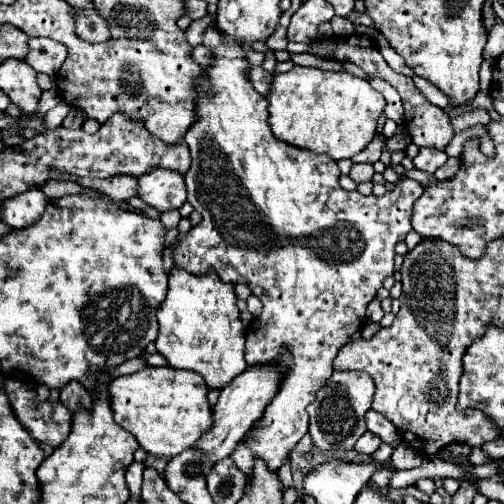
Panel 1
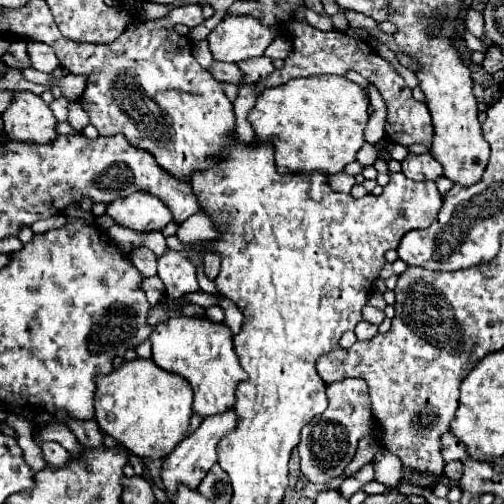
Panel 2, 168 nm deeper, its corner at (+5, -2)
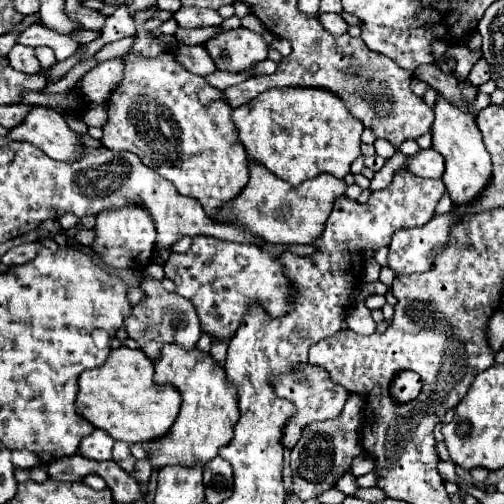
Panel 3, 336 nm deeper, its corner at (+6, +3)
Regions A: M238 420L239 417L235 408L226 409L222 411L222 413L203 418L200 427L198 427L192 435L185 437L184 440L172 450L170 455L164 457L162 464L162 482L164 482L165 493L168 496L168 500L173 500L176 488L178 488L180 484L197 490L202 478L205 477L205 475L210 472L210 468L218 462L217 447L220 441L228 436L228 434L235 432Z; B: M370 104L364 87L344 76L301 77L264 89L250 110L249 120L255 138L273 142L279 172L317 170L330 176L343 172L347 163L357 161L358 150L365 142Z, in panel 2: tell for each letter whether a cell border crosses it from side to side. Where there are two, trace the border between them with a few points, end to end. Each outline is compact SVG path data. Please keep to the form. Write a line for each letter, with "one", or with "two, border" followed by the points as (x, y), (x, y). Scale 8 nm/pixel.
A: one
B: one

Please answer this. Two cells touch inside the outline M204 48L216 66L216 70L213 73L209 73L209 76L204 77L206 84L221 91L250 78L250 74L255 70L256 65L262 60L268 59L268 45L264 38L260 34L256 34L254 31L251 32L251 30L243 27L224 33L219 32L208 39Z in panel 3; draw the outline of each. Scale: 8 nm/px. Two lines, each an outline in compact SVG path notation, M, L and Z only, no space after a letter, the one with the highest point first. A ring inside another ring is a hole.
M238 27L219 32L204 45L217 71L251 74L262 60L268 59L268 45L260 34Z
M214 70L213 73L209 73L209 76L205 76L206 84L210 87L217 88L217 90L225 90L234 84L239 84L247 78L250 78L250 74L238 74L224 71Z

